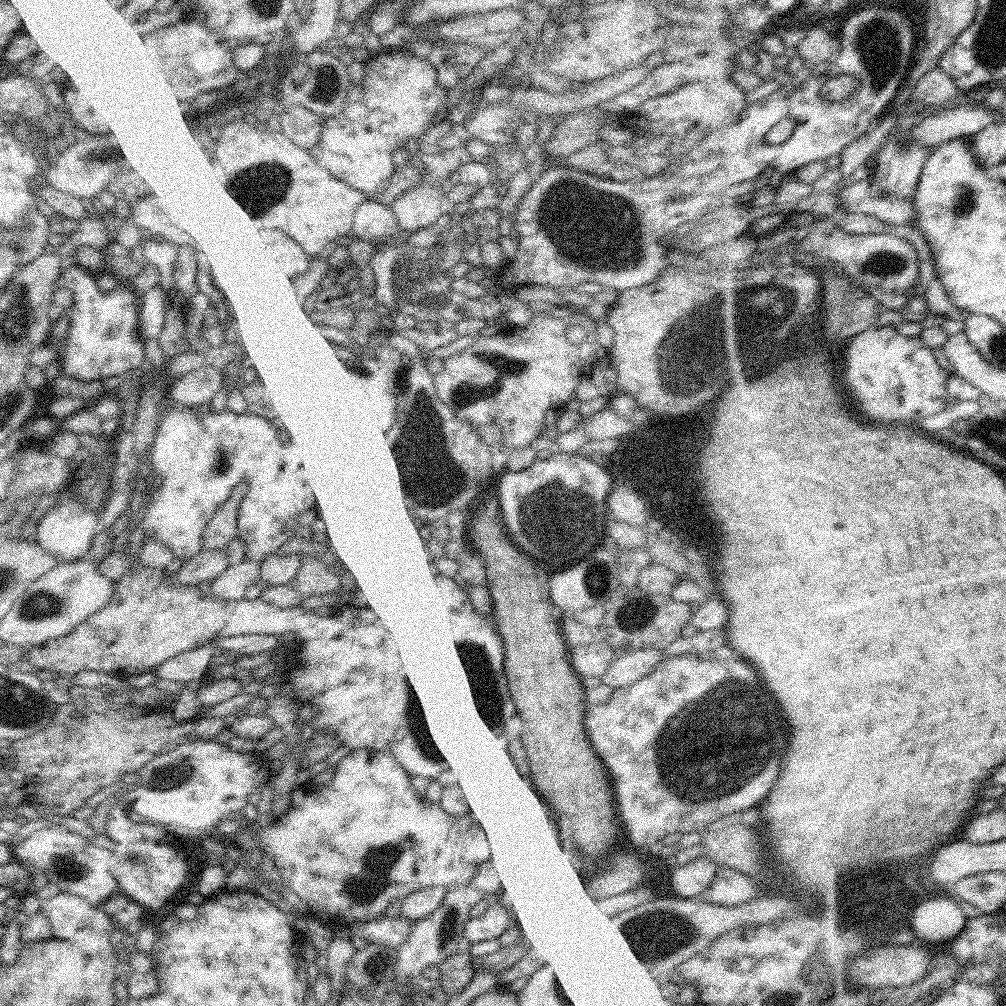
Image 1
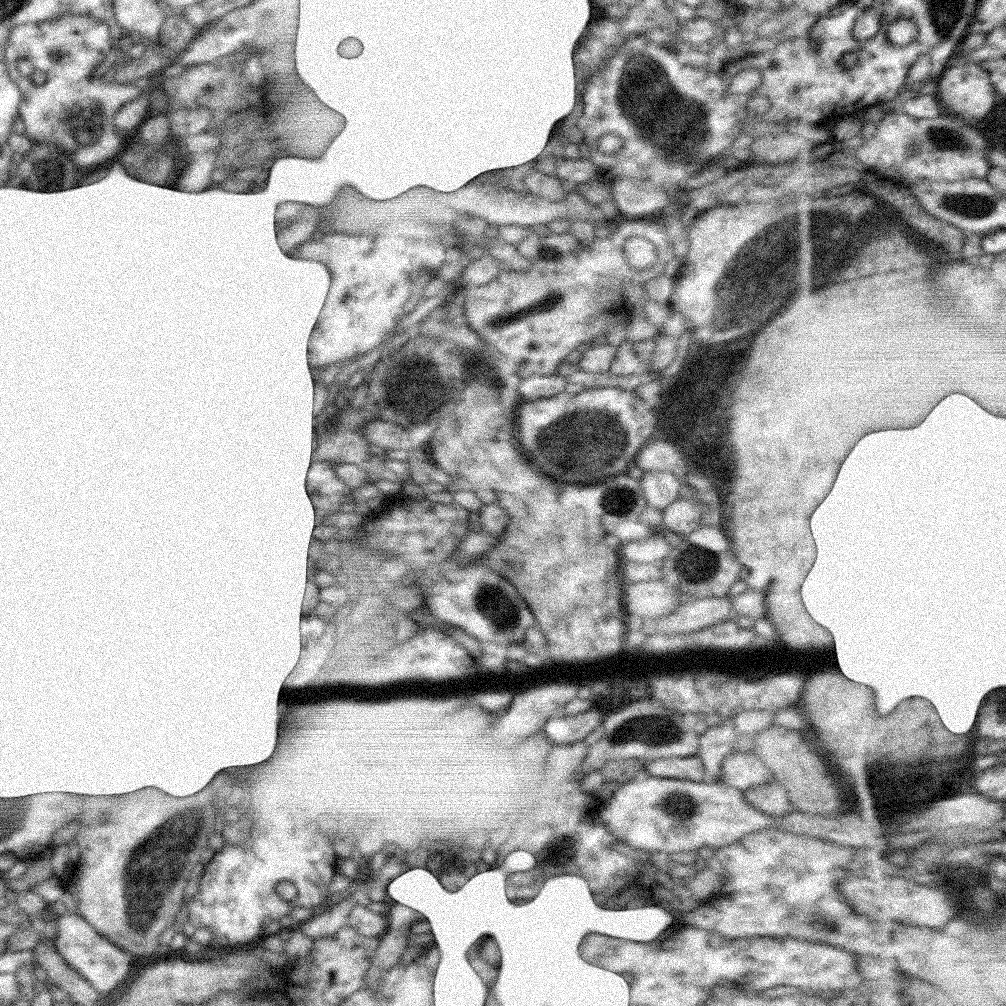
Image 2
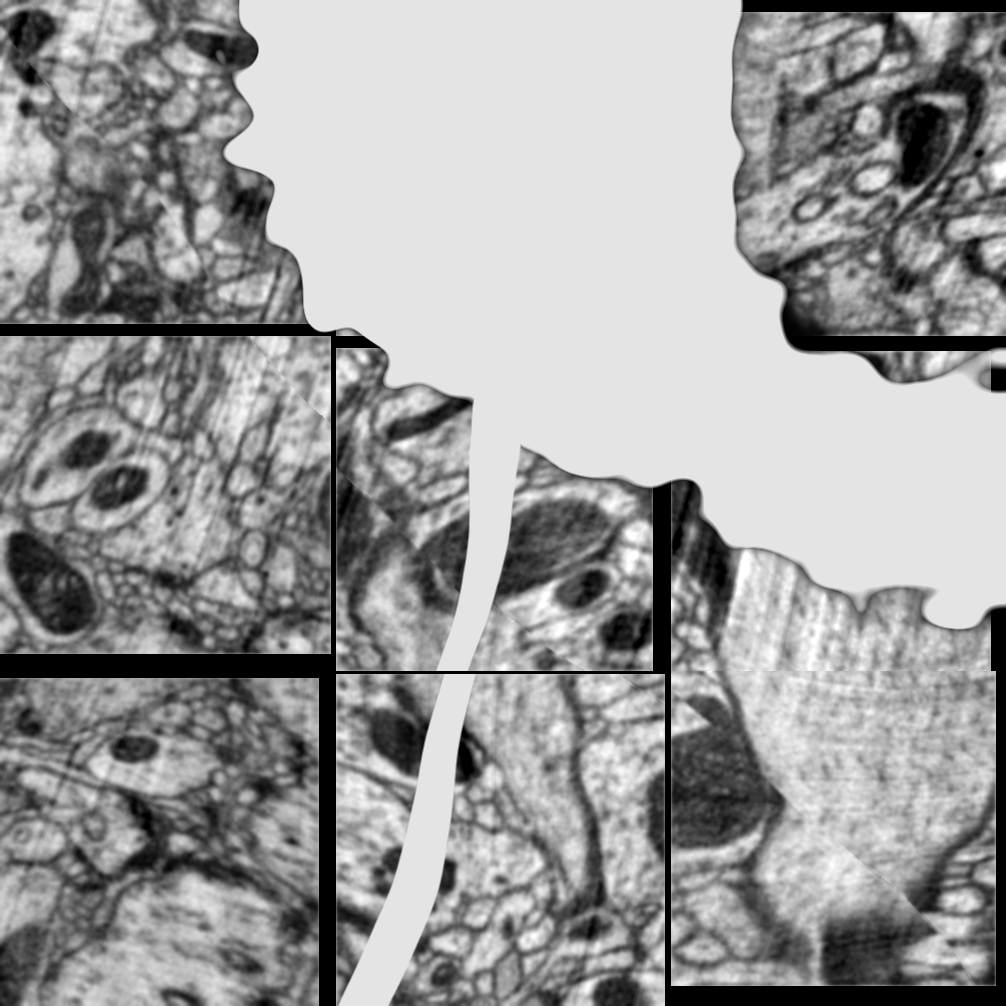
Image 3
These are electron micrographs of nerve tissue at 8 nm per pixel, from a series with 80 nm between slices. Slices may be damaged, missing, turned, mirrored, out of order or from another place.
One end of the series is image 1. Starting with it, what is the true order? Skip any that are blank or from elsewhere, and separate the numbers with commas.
1, 3, 2

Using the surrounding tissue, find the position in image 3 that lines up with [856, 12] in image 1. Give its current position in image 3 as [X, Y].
[912, 100]

